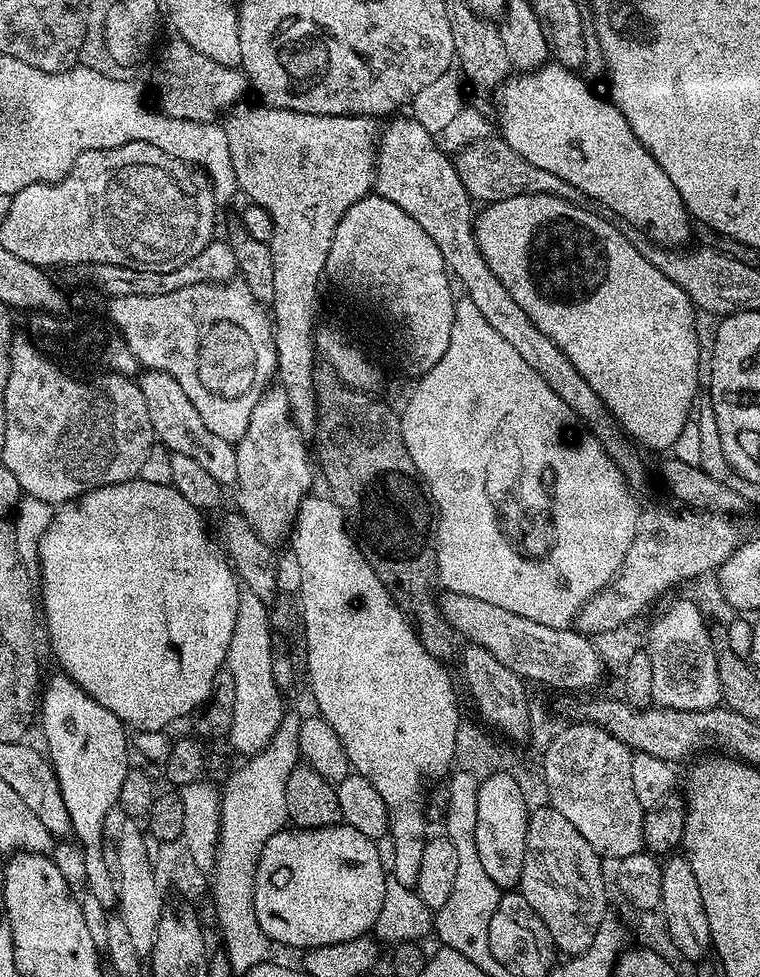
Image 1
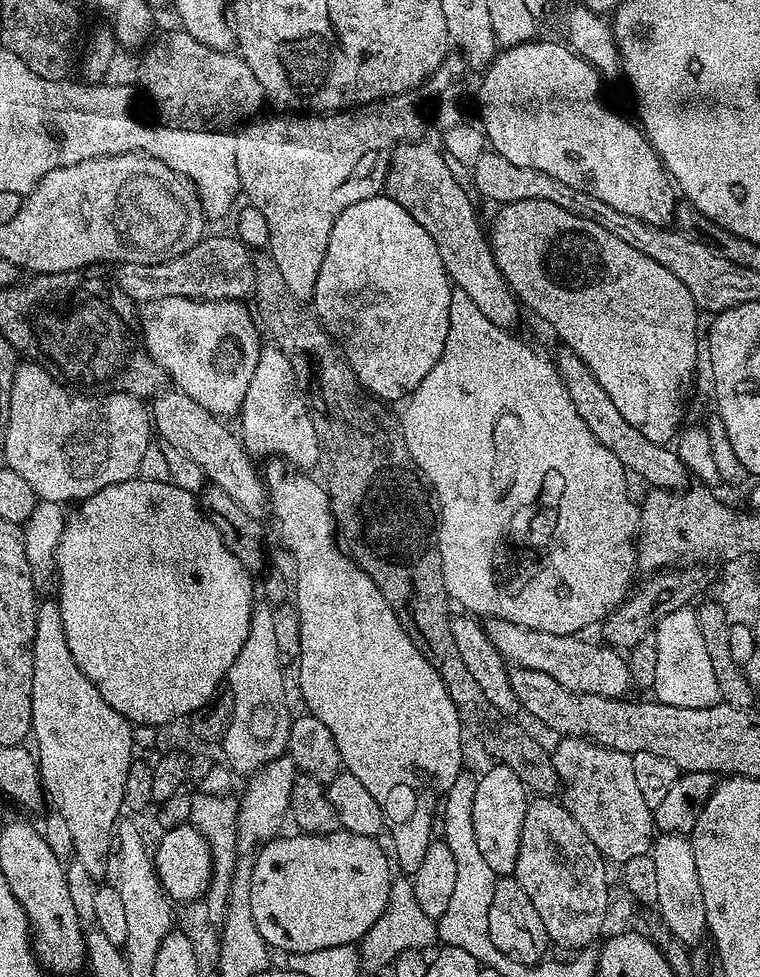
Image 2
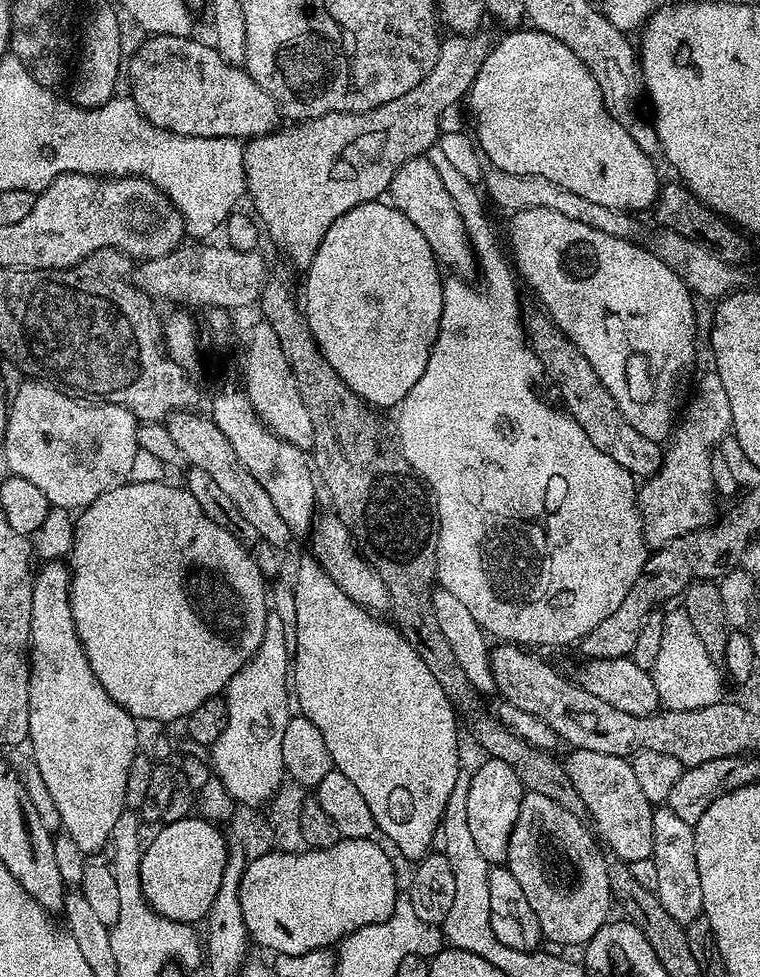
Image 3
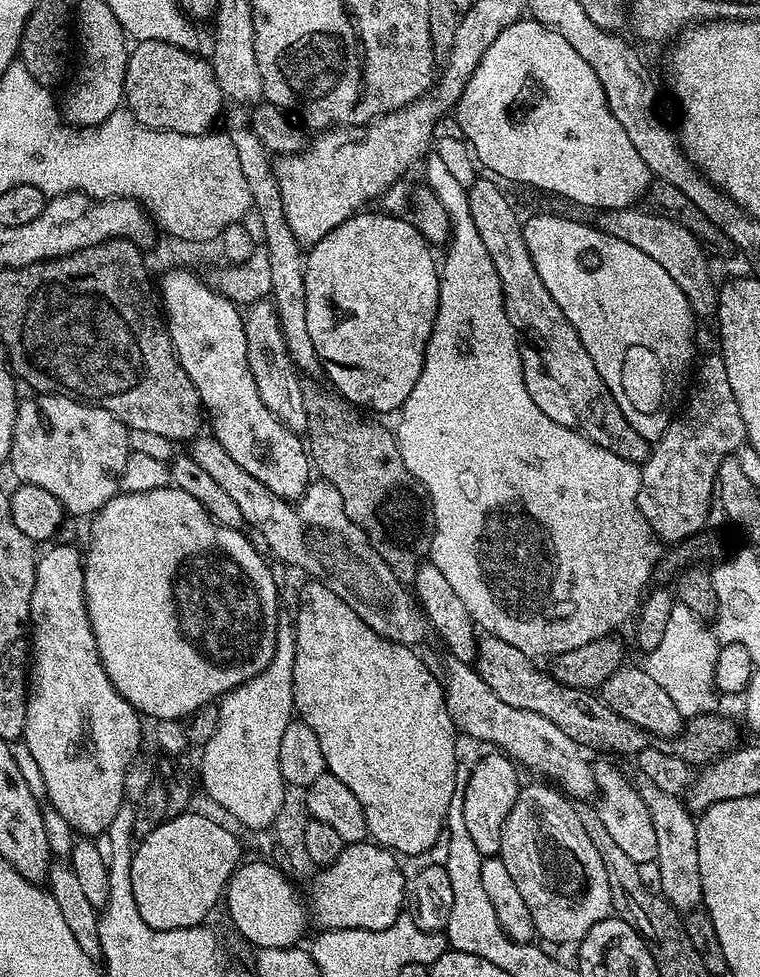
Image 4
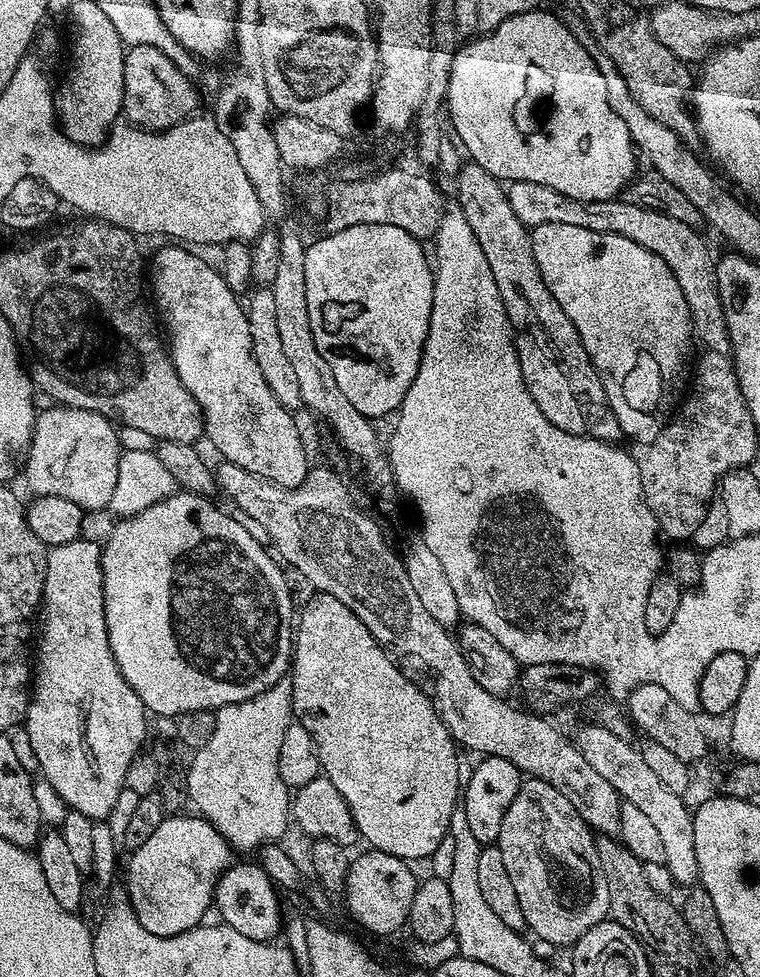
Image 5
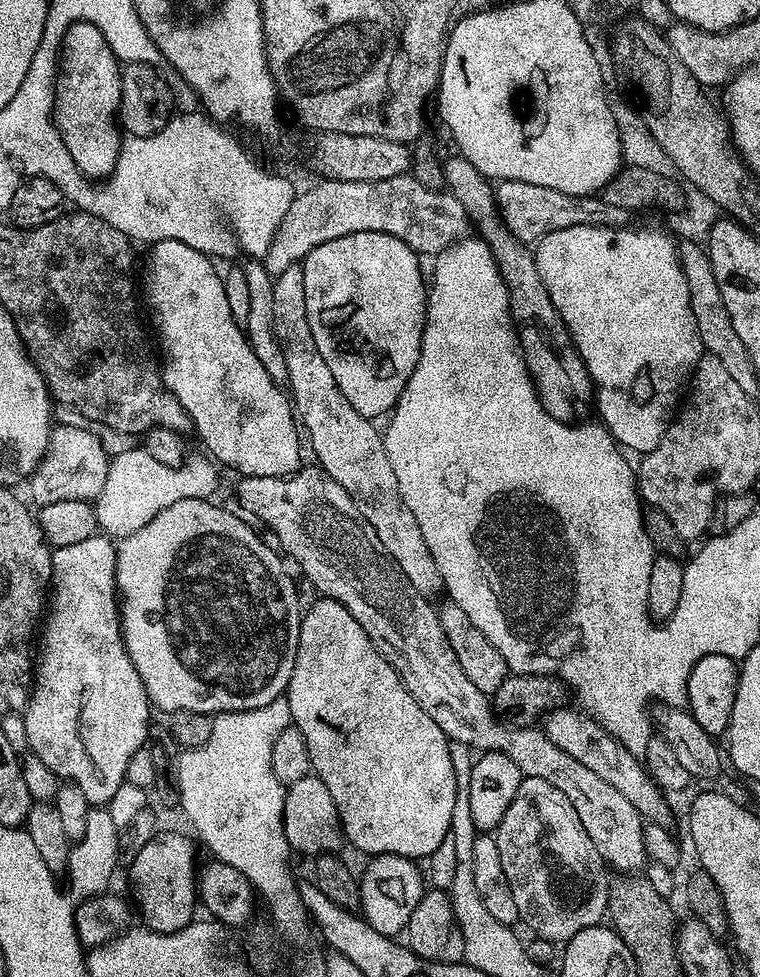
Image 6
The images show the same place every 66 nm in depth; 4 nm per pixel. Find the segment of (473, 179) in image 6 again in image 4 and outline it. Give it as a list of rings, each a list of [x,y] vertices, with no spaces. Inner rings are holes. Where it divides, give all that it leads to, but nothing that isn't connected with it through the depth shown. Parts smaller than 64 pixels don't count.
[[[477,178],[467,189],[468,212],[472,215],[473,226],[476,227],[475,239],[486,246],[486,254],[490,254],[494,270],[498,270],[504,309],[510,322],[515,322],[518,328],[524,328],[524,332],[528,332],[528,336],[532,336],[536,344],[540,344],[540,352],[544,352],[548,368],[568,388],[572,404],[576,404],[576,412],[580,412],[579,421],[583,422],[584,428],[588,428],[588,436],[592,436],[592,442],[602,446],[602,450],[610,450],[610,454],[618,454],[618,458],[626,458],[626,462],[637,466],[643,464],[650,453],[650,441],[642,438],[642,434],[638,434],[638,430],[634,430],[630,422],[626,422],[622,406],[614,402],[614,394],[610,394],[606,382],[602,382],[602,374],[598,374],[594,358],[590,358],[586,346],[582,346],[582,338],[578,338],[578,330],[570,326],[566,314],[562,314],[562,306],[558,306],[558,302],[550,298],[546,282],[538,278],[538,270],[534,270],[530,250],[526,250],[521,217],[516,217],[507,194],[499,186],[501,187],[495,179]]]

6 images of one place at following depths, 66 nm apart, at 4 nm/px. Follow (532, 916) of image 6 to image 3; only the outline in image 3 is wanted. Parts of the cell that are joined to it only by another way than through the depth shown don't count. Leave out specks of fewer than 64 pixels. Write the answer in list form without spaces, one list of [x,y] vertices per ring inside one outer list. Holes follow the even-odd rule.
[[[525,791],[522,806],[518,810],[518,822],[514,822],[510,834],[506,866],[514,878],[518,878],[534,915],[538,918],[540,935],[552,944],[587,944],[603,924],[609,923],[614,912],[614,901],[608,877],[608,862],[593,829],[583,819],[570,814],[553,799],[545,795]]]

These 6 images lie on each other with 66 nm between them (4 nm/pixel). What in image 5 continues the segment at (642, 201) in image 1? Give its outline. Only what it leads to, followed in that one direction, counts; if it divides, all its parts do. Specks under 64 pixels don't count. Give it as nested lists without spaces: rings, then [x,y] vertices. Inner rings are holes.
[[[544,11],[523,12],[506,18],[506,22],[499,24],[493,32],[481,35],[481,40],[472,40],[468,45],[465,43],[457,49],[453,68],[450,70],[446,101],[446,116],[450,121],[451,131],[452,128],[456,131],[455,139],[462,145],[467,159],[482,166],[482,170],[490,170],[490,174],[497,176],[501,182],[538,182],[542,186],[550,186],[550,190],[558,190],[558,194],[566,194],[566,198],[578,198],[582,202],[615,200],[632,183],[638,172],[638,153],[630,138],[630,130],[626,130],[626,122],[622,122],[622,118],[618,118],[618,114],[614,114],[610,106],[606,94],[606,78],[602,78],[593,53],[584,49],[583,42],[554,13]]]

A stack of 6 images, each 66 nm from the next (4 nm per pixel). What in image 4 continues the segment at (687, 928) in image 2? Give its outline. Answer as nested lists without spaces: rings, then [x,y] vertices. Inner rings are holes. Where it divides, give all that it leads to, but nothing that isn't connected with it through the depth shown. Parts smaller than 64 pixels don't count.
[[[645,777],[636,782],[639,794],[646,808],[650,810],[650,818],[657,835],[658,854],[655,862],[661,871],[662,892],[665,900],[671,902],[682,914],[695,911],[702,903],[701,874],[698,869],[698,848],[696,820],[687,805],[677,796],[660,790],[656,784]]]

